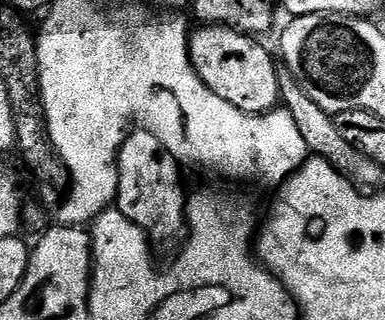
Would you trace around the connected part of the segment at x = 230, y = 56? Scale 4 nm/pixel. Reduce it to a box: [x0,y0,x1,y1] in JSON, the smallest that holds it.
[191,27,281,113]

